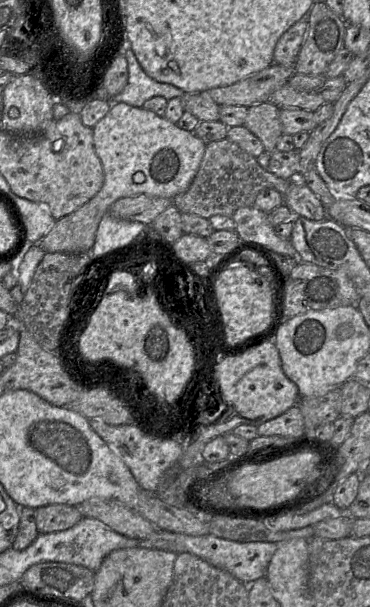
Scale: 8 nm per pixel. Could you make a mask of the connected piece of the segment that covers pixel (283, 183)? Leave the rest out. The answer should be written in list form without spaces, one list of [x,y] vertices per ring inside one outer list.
[[[226,137],[206,144],[197,174],[188,189],[173,198],[173,204],[181,213],[191,213],[207,219],[213,215],[232,217],[237,209],[253,206],[262,189],[276,189],[284,195],[285,202],[291,181],[293,180],[280,178],[263,169],[256,158]]]

